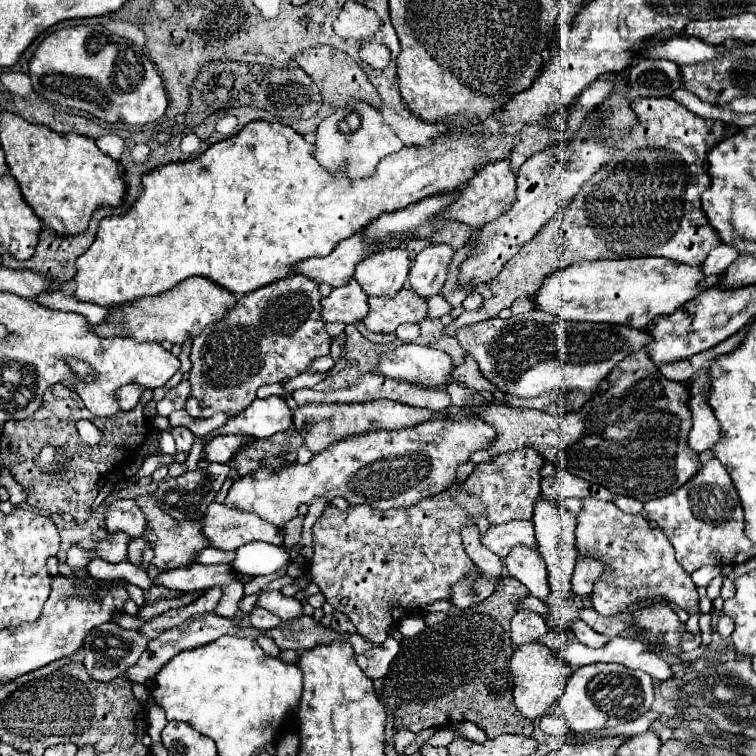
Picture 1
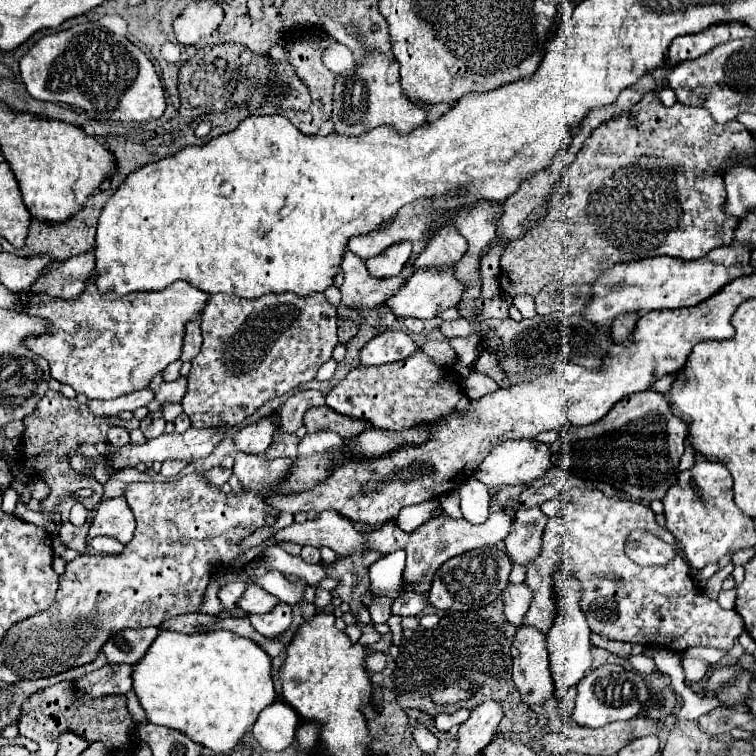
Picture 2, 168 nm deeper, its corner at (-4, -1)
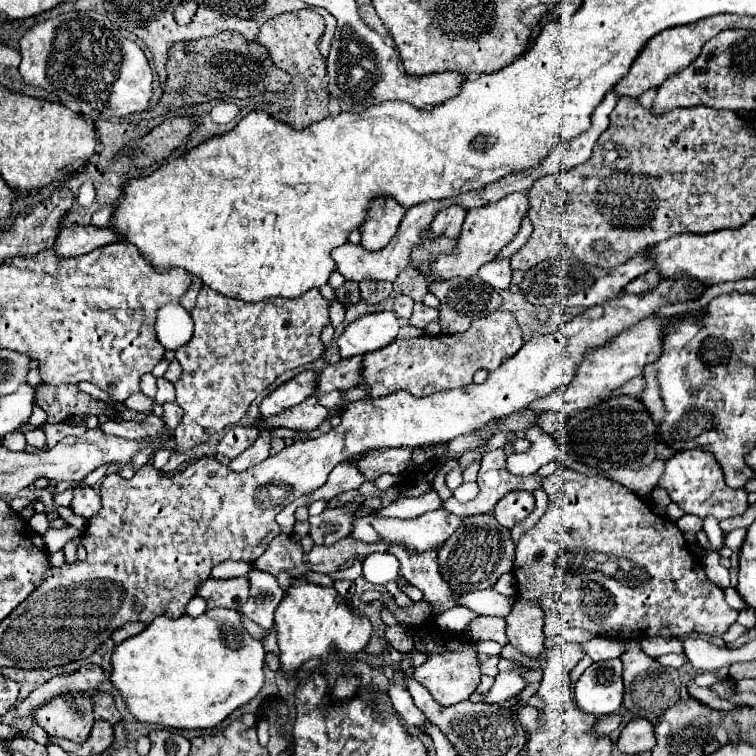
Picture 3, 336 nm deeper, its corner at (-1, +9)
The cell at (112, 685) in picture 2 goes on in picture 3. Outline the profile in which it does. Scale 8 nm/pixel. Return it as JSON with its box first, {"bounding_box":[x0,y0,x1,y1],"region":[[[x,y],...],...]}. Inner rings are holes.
{"bounding_box":[15,666,107,716],"region":[[[83,666],[73,674],[63,674],[53,678],[51,682],[39,686],[27,700],[23,700],[17,708],[15,714],[17,716],[27,716],[29,712],[35,710],[35,706],[39,706],[39,702],[45,702],[47,698],[53,698],[55,694],[65,694],[65,692],[93,692],[107,676],[103,674],[103,670],[99,666]]]}

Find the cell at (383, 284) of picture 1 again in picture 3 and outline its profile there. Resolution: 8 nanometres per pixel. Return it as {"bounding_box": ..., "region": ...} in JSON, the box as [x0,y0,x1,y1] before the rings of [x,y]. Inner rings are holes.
{"bounding_box":[359,196,405,252],"region":[[[391,196],[375,198],[375,202],[369,204],[367,218],[359,228],[361,246],[371,252],[387,246],[395,236],[403,214],[405,214],[405,208],[395,198]]]}

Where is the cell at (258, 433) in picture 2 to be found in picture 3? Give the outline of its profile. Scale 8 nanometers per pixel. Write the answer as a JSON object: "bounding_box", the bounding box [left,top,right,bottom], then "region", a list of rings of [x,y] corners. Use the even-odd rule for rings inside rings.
{"bounding_box":[259,372,317,418],"region":[[[317,372],[297,374],[295,378],[281,384],[275,392],[271,392],[269,396],[263,398],[263,402],[259,404],[261,416],[267,418],[267,416],[283,412],[285,408],[301,404],[305,398],[315,394],[315,388],[317,388]]]}

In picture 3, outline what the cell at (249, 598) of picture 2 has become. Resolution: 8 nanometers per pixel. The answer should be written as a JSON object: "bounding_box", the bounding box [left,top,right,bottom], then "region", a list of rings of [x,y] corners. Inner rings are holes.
{"bounding_box":[197,578,249,610],"region":[[[207,578],[197,586],[197,594],[207,602],[207,608],[233,608],[237,610],[247,598],[249,598],[249,586],[247,586],[247,578],[229,578],[229,580],[213,580]]]}

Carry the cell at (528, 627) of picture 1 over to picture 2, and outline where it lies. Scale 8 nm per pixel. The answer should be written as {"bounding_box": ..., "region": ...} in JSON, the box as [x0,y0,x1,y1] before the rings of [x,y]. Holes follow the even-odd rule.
{"bounding_box":[522,488,744,652],"region":[[[572,488],[570,492],[562,492],[560,500],[564,506],[560,508],[560,512],[554,518],[548,520],[548,524],[544,528],[544,536],[542,536],[542,552],[540,552],[538,560],[534,560],[534,564],[526,572],[526,584],[530,586],[534,598],[532,598],[532,604],[526,612],[522,624],[534,626],[544,634],[550,630],[550,624],[556,616],[554,592],[552,592],[552,572],[558,562],[566,564],[566,560],[570,560],[570,564],[574,564],[574,572],[580,578],[582,588],[584,588],[582,610],[586,614],[586,620],[588,620],[592,632],[604,634],[612,640],[638,642],[644,646],[662,646],[662,648],[668,648],[674,652],[682,652],[690,646],[708,646],[708,648],[718,648],[718,650],[726,650],[726,652],[732,650],[736,638],[744,632],[742,618],[738,616],[738,612],[722,610],[718,606],[718,602],[706,598],[706,594],[702,590],[698,590],[698,586],[694,584],[690,566],[680,556],[674,558],[672,562],[668,562],[666,566],[638,566],[638,564],[630,562],[630,558],[626,556],[624,548],[626,548],[626,540],[632,530],[648,530],[654,536],[658,536],[660,540],[674,544],[674,536],[666,528],[656,524],[654,512],[648,506],[644,506],[640,502],[632,502],[632,500],[608,498],[600,490],[582,490],[582,488]]]}

